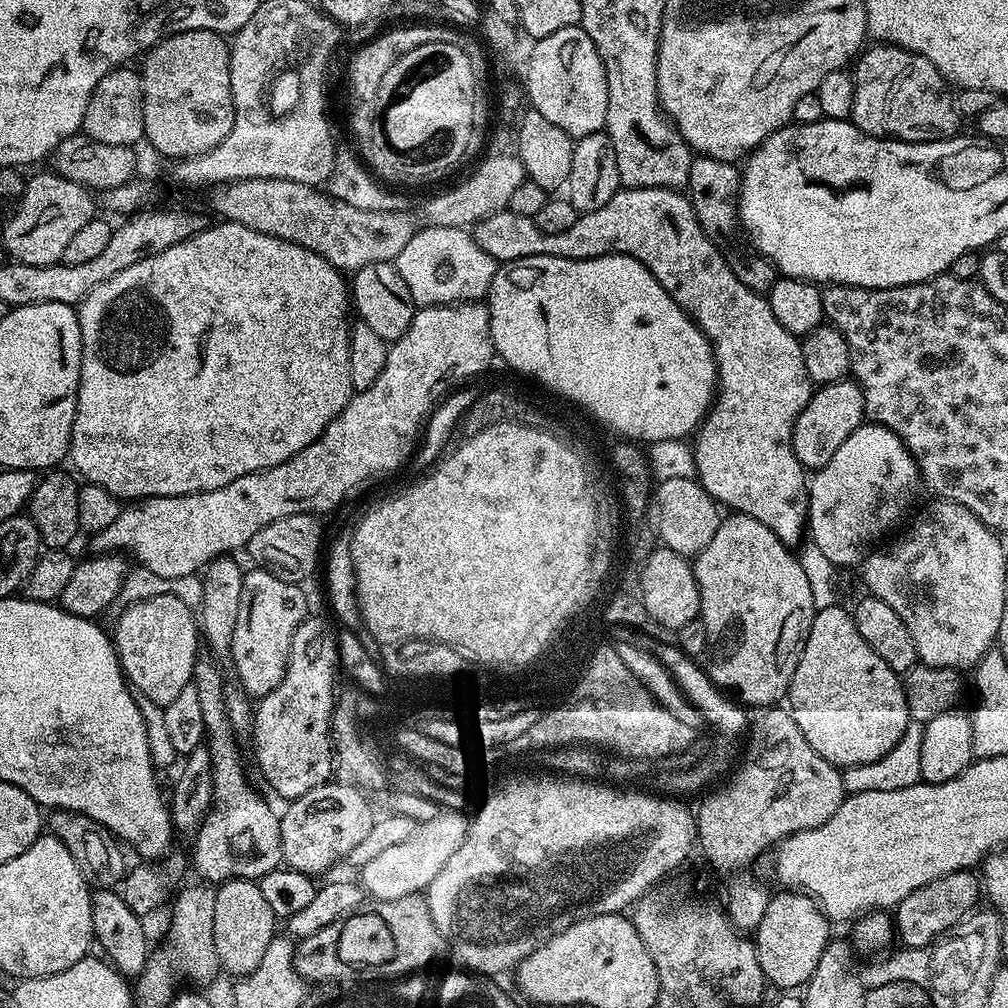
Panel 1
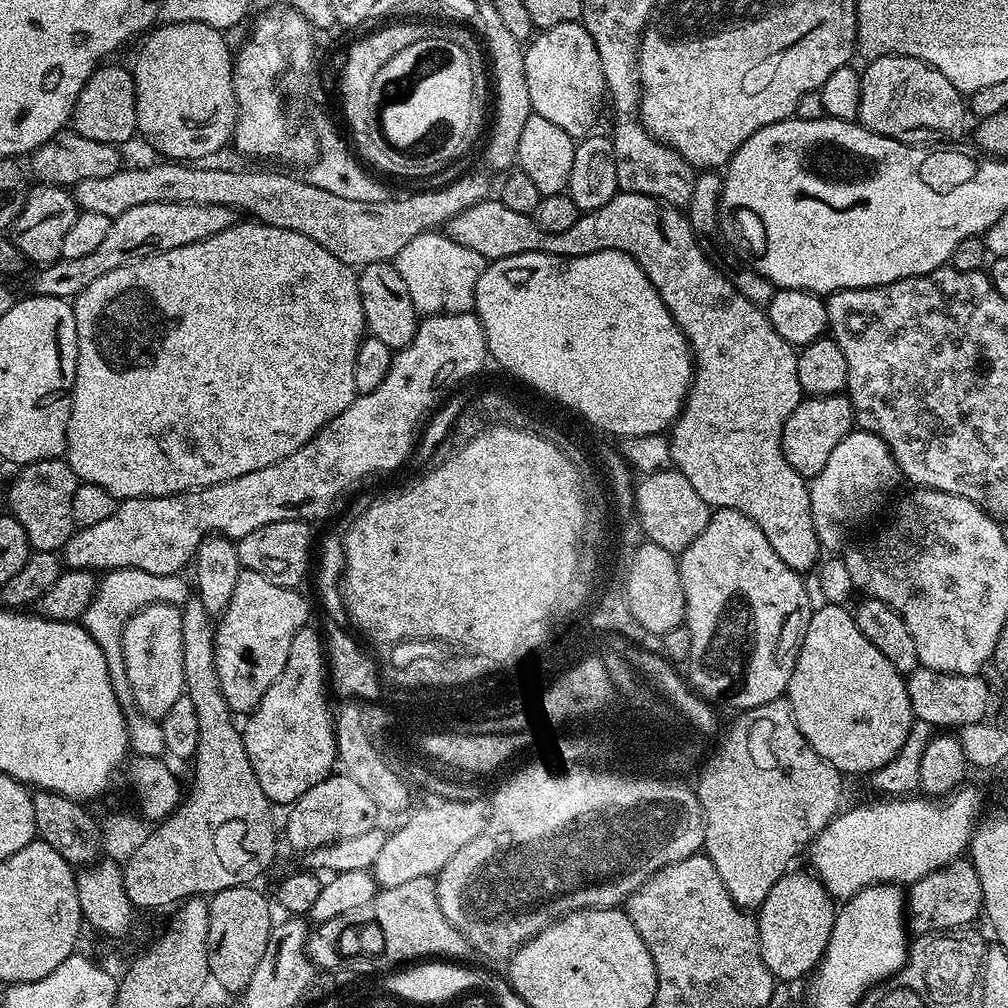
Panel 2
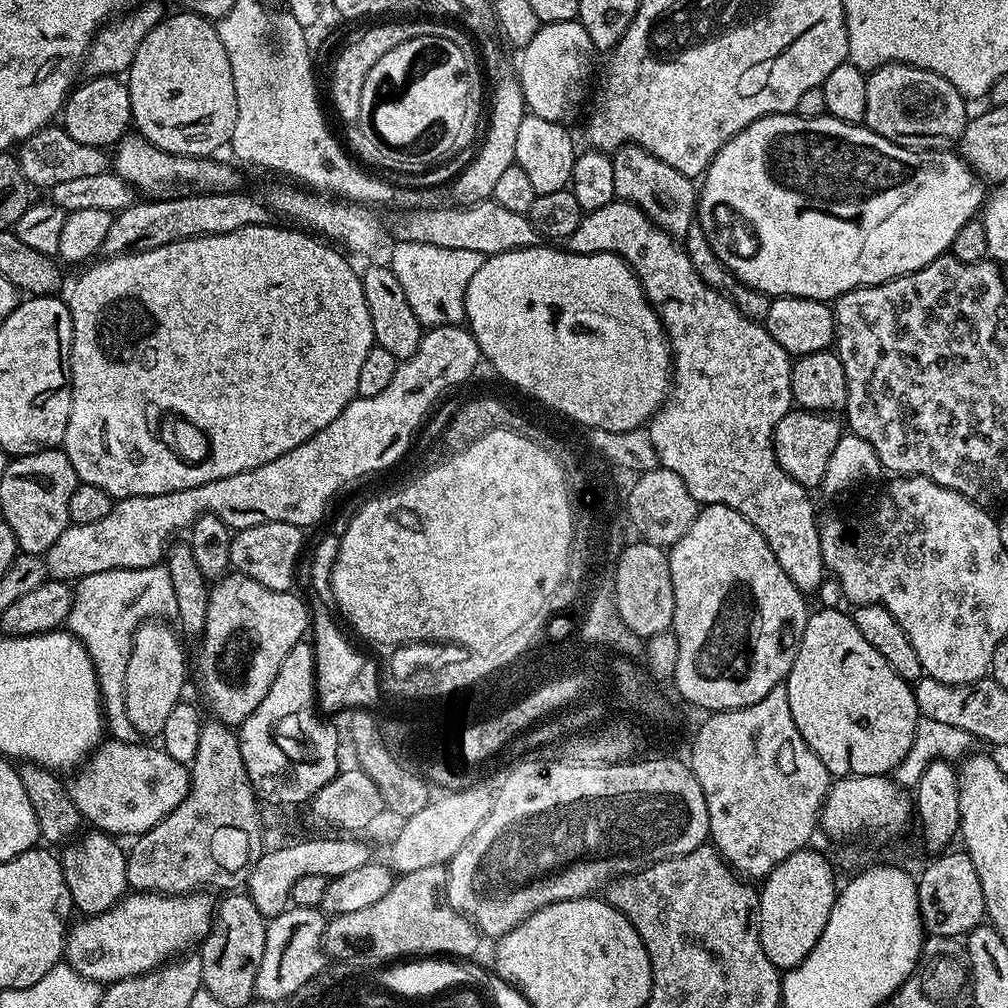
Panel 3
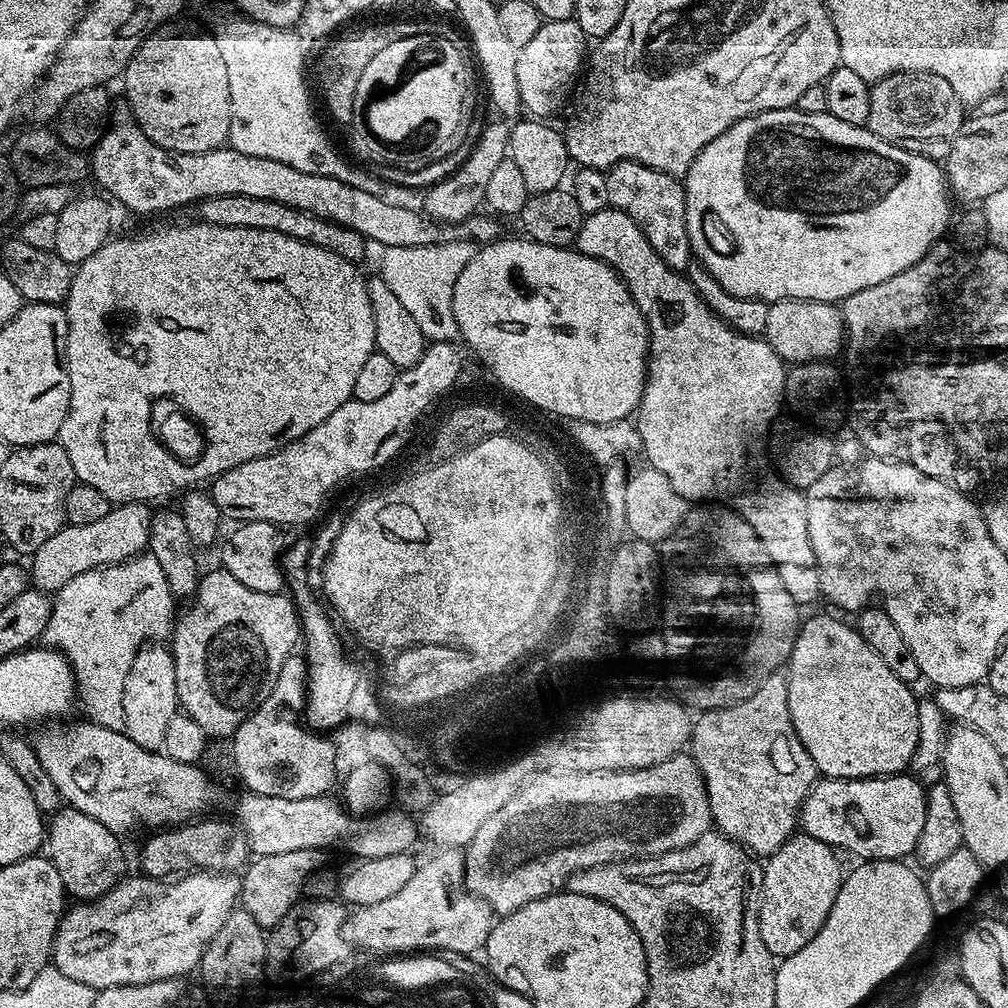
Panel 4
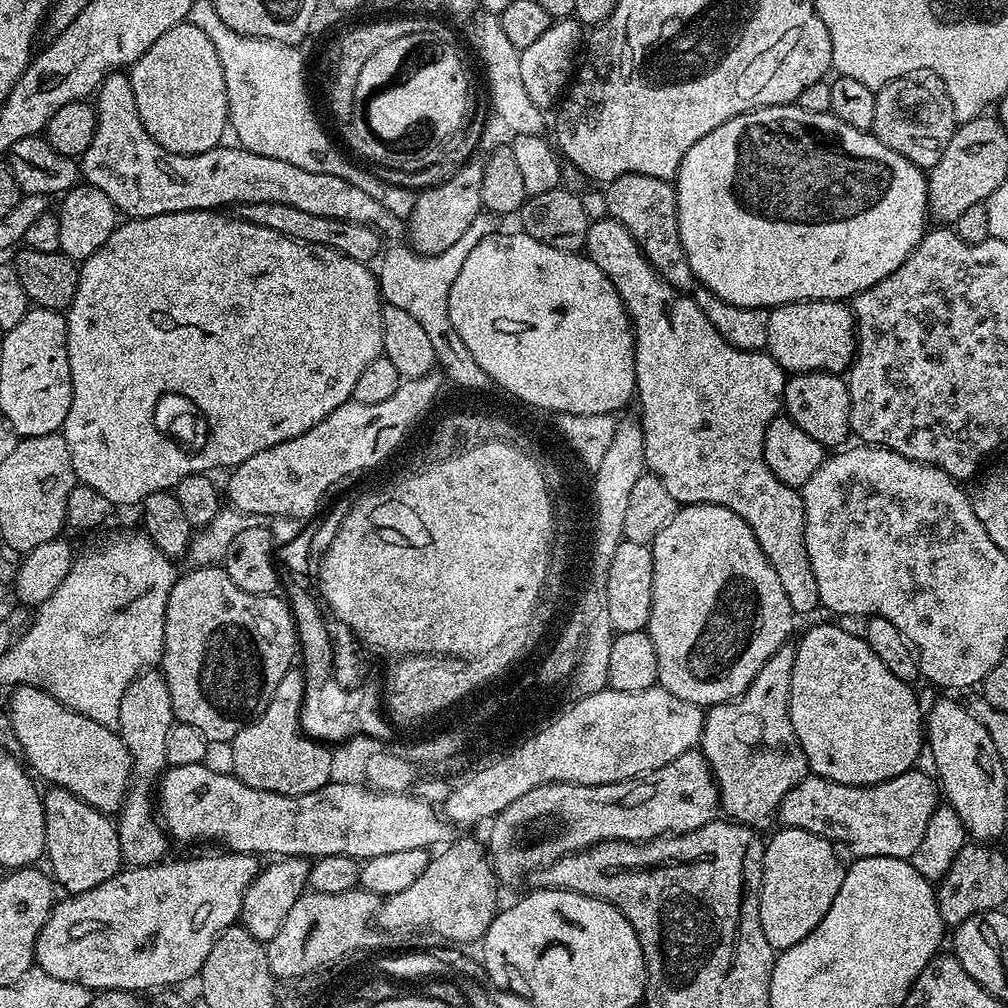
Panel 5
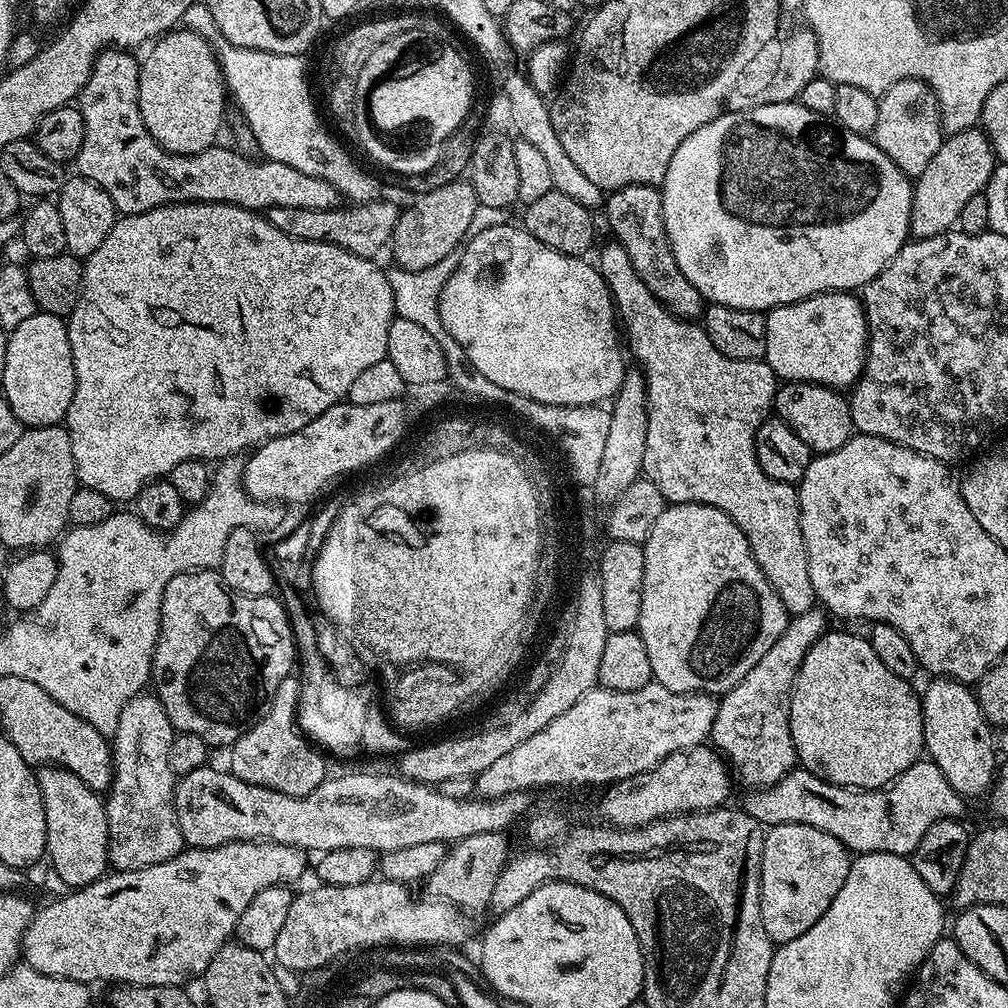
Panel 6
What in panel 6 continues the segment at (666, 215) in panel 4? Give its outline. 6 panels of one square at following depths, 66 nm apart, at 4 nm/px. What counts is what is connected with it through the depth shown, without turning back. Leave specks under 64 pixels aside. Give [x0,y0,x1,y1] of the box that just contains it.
[603,184,706,321]

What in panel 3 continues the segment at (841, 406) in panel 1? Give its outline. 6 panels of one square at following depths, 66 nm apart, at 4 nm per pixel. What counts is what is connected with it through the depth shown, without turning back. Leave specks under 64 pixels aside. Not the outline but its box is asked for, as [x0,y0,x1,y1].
[772,407,842,490]

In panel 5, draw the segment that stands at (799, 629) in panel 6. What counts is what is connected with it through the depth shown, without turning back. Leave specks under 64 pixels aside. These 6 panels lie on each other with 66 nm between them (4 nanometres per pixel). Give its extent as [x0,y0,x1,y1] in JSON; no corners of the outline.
[699,643,809,826]

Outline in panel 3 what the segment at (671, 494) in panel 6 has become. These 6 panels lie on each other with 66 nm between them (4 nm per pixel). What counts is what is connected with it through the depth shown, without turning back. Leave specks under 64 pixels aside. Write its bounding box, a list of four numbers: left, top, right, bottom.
[566,199,826,594]

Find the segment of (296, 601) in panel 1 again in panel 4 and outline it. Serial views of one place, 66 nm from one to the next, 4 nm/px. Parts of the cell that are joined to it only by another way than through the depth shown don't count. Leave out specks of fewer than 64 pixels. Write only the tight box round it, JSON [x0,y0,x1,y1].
[170,566,301,738]

